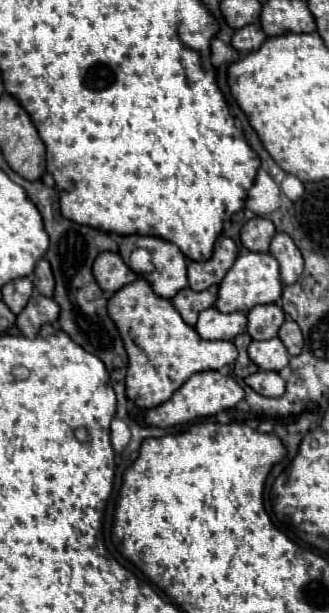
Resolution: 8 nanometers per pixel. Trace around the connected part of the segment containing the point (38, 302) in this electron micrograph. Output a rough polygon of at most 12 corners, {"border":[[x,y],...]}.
{"border":[[34,293],[18,313],[16,327],[36,337],[44,323],[58,321],[54,299]]}

